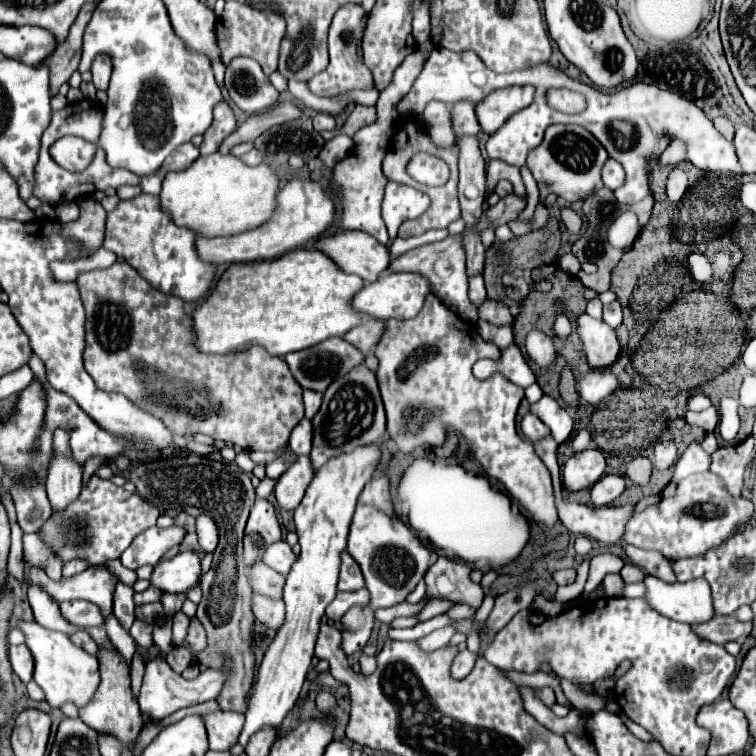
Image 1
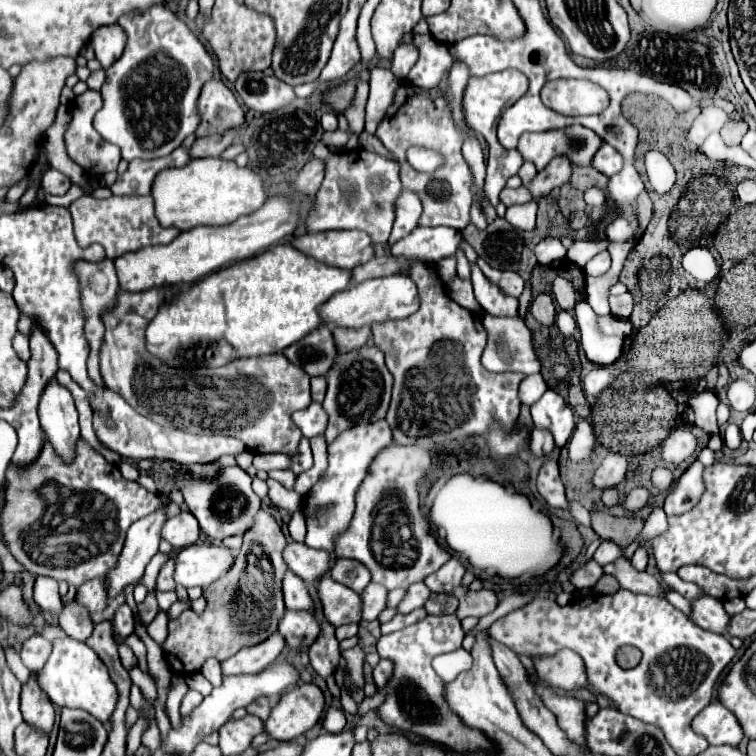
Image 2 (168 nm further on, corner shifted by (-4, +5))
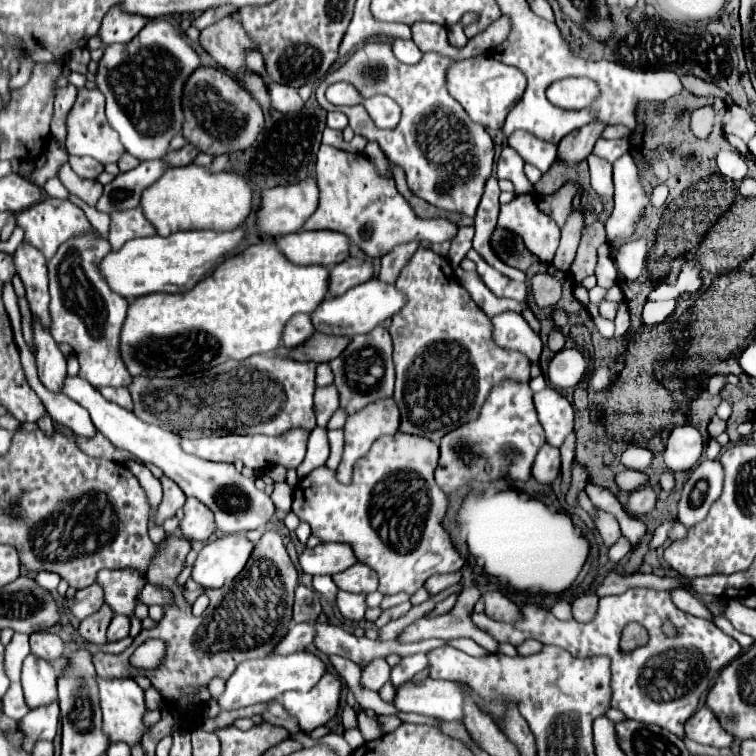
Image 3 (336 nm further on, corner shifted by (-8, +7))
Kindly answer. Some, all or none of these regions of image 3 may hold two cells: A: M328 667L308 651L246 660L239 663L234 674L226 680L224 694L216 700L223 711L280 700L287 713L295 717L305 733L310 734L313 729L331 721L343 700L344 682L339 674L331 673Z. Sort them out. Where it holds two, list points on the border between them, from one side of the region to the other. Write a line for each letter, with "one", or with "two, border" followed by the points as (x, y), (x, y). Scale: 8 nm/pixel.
A: two, border (328, 671), (308, 690), (287, 690), (280, 696), (280, 699)

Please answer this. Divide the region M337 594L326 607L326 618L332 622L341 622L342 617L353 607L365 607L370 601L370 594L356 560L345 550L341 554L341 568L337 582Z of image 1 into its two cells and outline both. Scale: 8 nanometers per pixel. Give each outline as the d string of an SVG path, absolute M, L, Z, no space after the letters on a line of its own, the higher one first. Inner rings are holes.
M345 550L341 554L341 568L337 582L338 591L355 591L365 588L365 581L356 560Z
M362 588L355 591L338 591L331 604L326 607L326 618L332 622L341 622L342 617L353 607L365 607L370 601L368 589Z

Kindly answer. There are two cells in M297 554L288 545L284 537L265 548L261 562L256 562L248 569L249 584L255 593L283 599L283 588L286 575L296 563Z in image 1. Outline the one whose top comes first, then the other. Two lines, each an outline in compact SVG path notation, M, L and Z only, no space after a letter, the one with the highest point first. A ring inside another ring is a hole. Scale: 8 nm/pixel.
M284 537L265 548L262 557L263 563L283 575L288 575L291 572L292 565L296 563L296 559L297 554L293 552L293 547L291 548L288 545Z
M256 562L248 569L249 584L255 593L272 597L273 600L283 599L283 588L286 575L279 574L276 570L261 562Z

